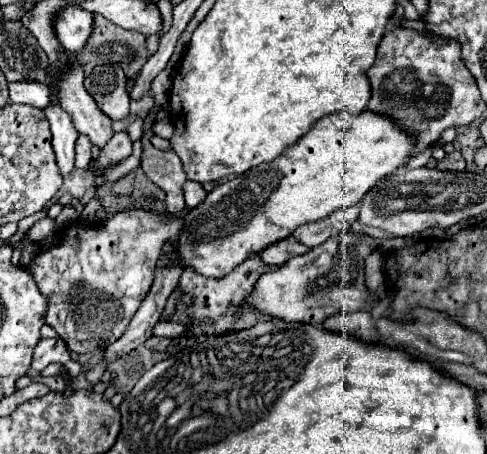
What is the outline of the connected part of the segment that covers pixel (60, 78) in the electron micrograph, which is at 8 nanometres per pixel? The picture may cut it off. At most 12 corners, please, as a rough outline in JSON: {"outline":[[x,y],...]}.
{"outline":[[74,58],[46,68],[50,96],[102,148],[112,120],[86,92]]}

